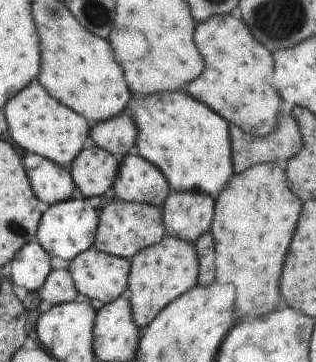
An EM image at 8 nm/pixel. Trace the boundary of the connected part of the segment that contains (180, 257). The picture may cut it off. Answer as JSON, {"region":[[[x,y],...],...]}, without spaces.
{"region":[[[165,235],[159,243],[142,249],[130,260],[133,262],[130,275],[130,300],[134,306],[134,321],[141,330],[144,330],[171,301],[187,293],[198,283],[197,253],[189,241]]]}

